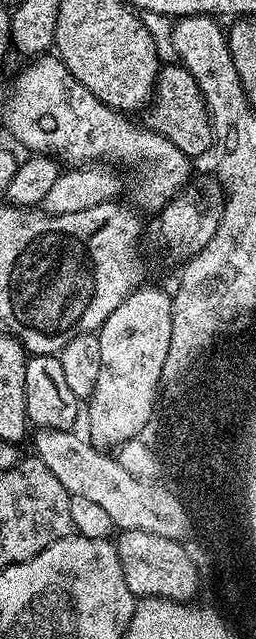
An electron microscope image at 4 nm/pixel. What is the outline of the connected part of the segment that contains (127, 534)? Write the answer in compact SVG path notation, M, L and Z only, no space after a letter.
M122 529L116 534L117 554L123 563L123 573L127 587L131 587L133 596L146 597L189 597L196 585L193 565L190 565L186 552L181 552L178 544L162 540L159 535L142 529Z

